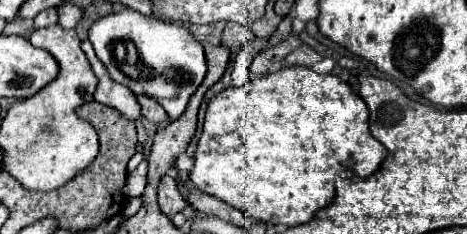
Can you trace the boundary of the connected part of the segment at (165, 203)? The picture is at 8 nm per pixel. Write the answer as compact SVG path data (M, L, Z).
M166 174L160 180L160 186L158 186L158 204L160 204L162 214L166 214L166 216L172 216L172 214L182 212L186 208L184 206L184 198L180 198L180 190L176 186L176 180L170 174Z

